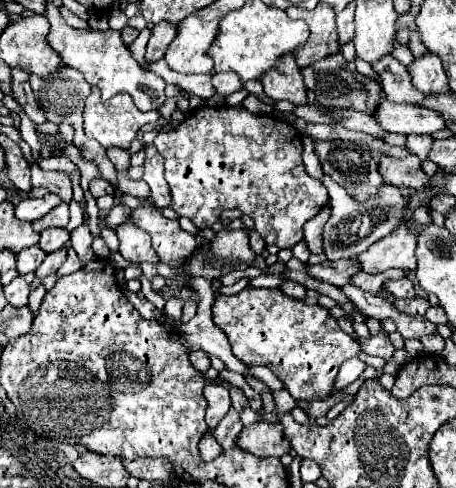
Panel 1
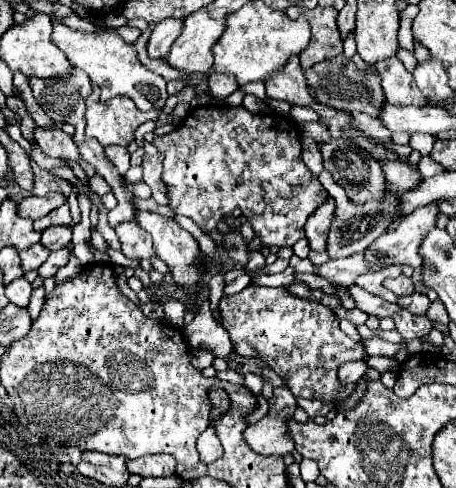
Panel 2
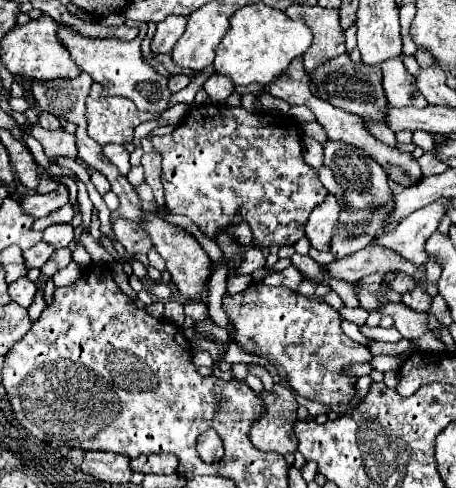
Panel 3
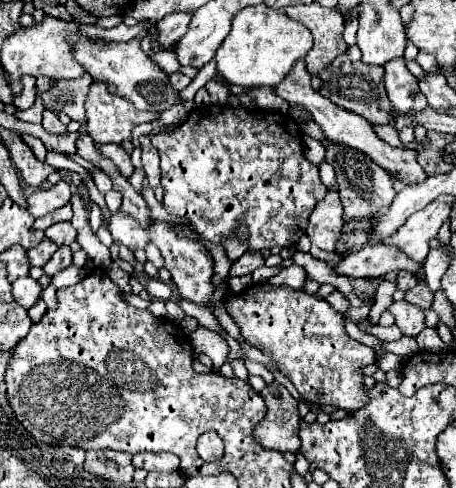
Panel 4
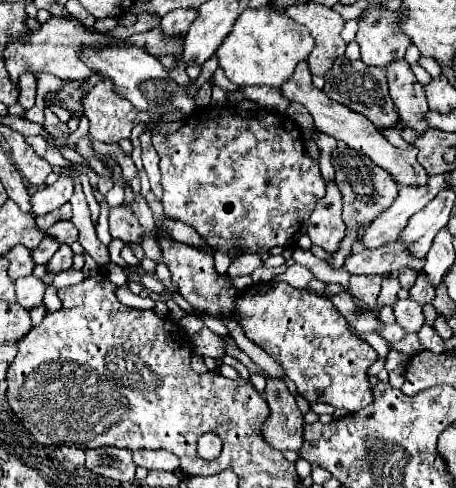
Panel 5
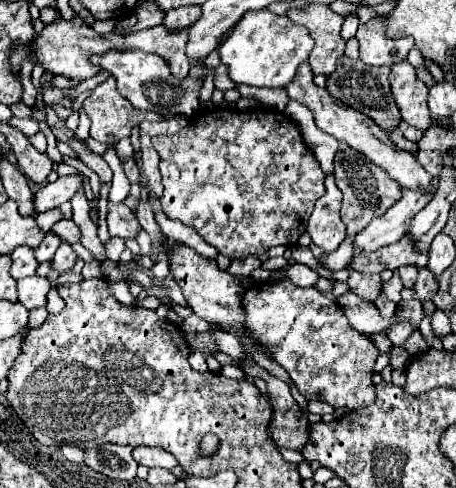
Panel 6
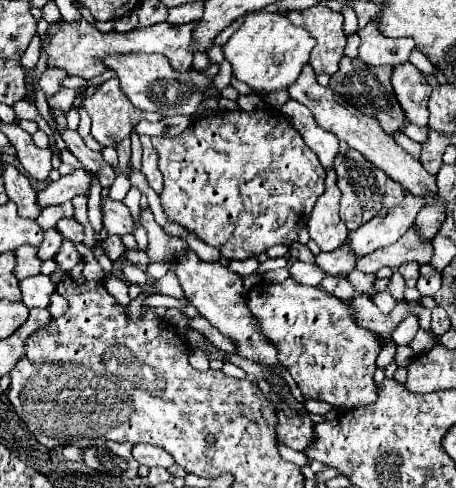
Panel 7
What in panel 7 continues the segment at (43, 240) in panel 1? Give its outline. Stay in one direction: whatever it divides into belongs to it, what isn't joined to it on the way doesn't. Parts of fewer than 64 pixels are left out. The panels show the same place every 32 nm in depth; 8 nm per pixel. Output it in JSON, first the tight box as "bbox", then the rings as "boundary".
{"bbox":[54,218,84,242],"boundary":[[[64,218],[54,228],[58,232],[62,232],[62,236],[70,242],[82,242],[82,238],[84,238],[84,228],[74,218]]]}

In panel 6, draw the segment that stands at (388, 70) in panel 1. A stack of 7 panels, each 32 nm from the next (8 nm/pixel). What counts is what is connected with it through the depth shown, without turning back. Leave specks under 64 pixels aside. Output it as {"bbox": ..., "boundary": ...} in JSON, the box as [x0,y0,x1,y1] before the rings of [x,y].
{"bbox":[390,60,428,130],"boundary":[[[406,60],[390,66],[390,90],[400,108],[402,120],[418,130],[428,130],[428,86],[416,78],[414,68]]]}

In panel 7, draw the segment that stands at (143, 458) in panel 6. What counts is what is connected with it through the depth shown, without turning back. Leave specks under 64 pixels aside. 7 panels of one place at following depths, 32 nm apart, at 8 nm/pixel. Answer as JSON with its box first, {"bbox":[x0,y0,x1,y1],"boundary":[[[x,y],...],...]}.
{"bbox":[132,444,174,468],"boundary":[[[138,444],[138,446],[134,446],[132,456],[138,460],[138,464],[144,464],[148,468],[152,468],[152,466],[170,468],[174,464],[174,458],[168,452],[164,452],[158,446],[150,446],[150,444]]]}

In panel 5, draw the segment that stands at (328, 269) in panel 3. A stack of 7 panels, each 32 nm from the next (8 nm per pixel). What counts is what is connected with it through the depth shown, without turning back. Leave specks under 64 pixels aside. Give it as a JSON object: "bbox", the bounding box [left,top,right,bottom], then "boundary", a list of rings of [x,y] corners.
{"bbox":[342,242,426,274],"boundary":[[[392,242],[374,250],[364,248],[362,252],[350,254],[342,270],[346,270],[348,274],[386,274],[400,268],[420,272],[424,268],[424,262],[426,260],[412,260],[412,256],[408,256],[404,248],[400,248],[400,244]]]}

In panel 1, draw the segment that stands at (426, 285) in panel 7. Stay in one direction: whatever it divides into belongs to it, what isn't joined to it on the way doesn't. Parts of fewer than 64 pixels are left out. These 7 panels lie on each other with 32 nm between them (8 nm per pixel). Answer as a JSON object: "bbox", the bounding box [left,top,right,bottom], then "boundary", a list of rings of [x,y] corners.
{"bbox":[394,298,428,316],"boundary":[[[412,298],[412,300],[394,300],[394,306],[398,312],[408,314],[408,316],[422,316],[428,310],[428,300],[424,298]]]}

